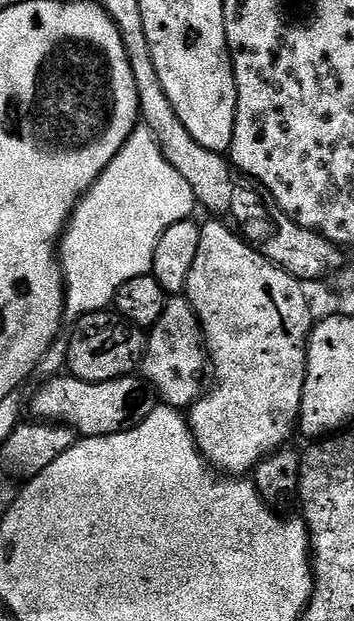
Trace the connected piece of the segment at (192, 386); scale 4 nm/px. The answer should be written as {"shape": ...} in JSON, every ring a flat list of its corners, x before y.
{"shape":[[173,296,168,299,163,308,163,316,148,331,145,344,145,360,139,370,146,382,153,387,158,399,166,406,188,408,201,397,203,387,201,381,205,378,207,370,207,351,205,349,205,334,201,330,201,321,189,303,188,297]]}

